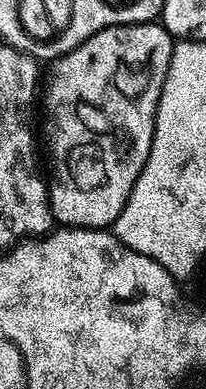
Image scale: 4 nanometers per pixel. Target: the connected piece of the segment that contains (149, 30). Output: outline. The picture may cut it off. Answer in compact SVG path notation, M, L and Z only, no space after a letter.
M161 23L121 24L92 34L76 50L53 61L44 100L46 96L46 128L50 131L50 152L54 155L50 209L59 225L106 230L116 222L120 210L124 210L152 150L158 103L175 43L175 37Z

